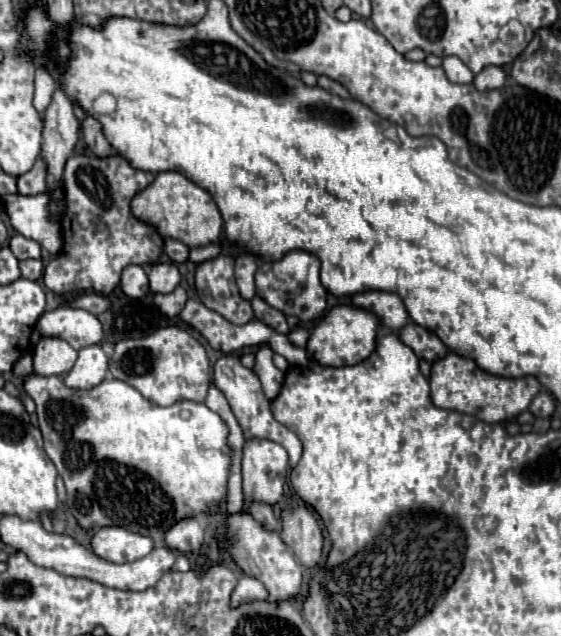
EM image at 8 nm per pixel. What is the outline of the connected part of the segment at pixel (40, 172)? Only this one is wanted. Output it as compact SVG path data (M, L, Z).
M38 158L34 168L20 176L18 180L18 192L22 196L36 196L46 190L46 166L42 166L42 160Z

